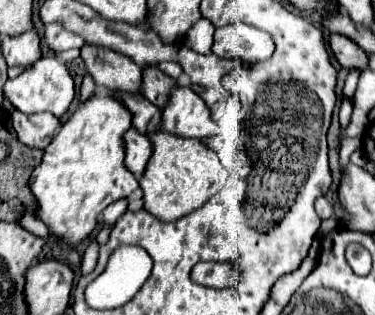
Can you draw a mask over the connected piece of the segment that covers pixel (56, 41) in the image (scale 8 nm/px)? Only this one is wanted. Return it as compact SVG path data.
M52 22L52 24L46 26L46 44L54 52L62 52L62 50L68 50L68 48L82 48L84 38L66 30L60 22Z

